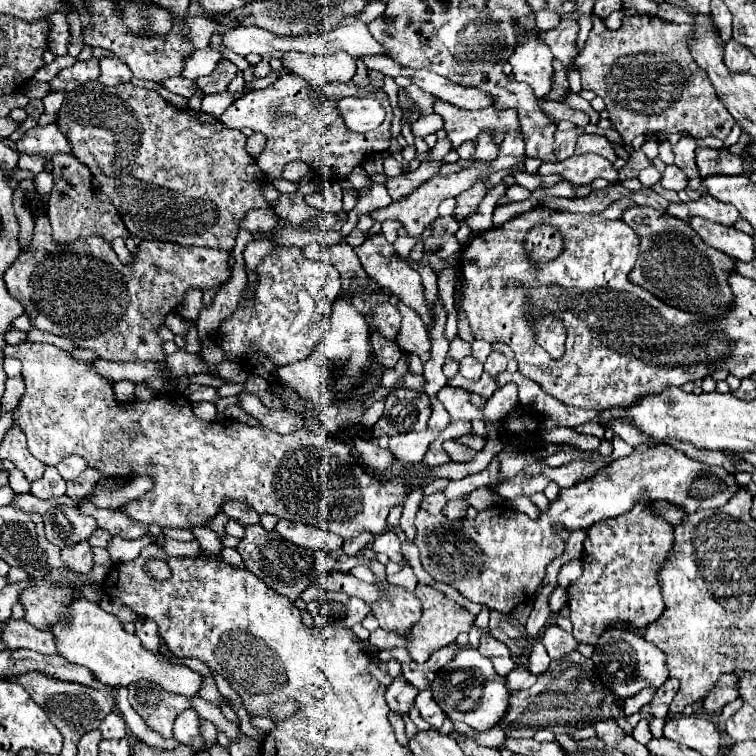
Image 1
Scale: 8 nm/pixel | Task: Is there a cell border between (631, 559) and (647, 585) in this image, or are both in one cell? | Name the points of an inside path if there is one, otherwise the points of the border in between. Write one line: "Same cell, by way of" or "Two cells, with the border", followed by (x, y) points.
Same cell, by way of (637, 573)

